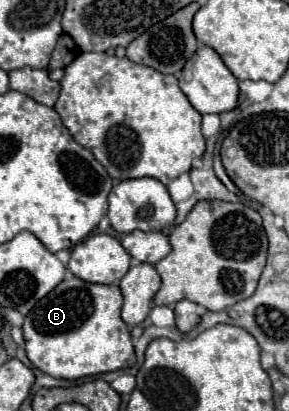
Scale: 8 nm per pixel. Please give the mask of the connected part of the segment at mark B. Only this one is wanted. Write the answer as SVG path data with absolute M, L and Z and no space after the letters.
M75 276L63 280L25 316L23 338L35 368L65 380L105 374L135 364L133 340L121 318L123 296L115 284L89 284Z

